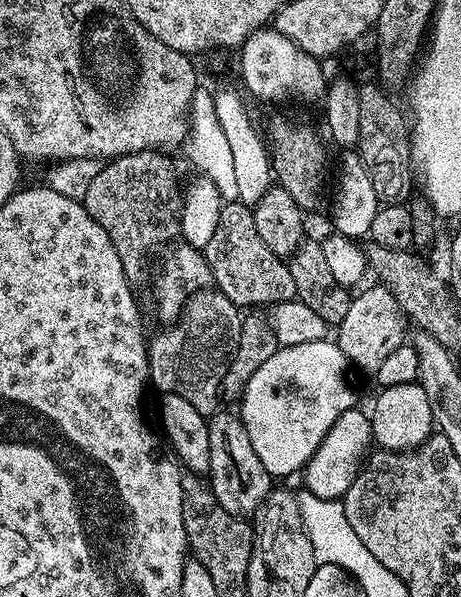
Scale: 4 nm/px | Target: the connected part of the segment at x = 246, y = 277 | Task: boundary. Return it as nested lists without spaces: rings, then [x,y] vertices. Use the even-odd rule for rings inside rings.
[[[240,200],[226,202],[217,223],[217,231],[213,231],[213,237],[201,252],[211,268],[214,288],[224,293],[235,305],[270,307],[282,301],[296,300],[288,262],[273,255],[273,251],[265,247],[261,235],[257,235],[252,206],[243,205]]]

